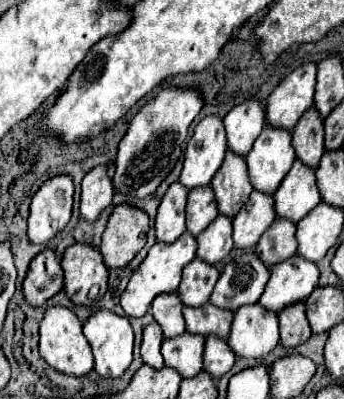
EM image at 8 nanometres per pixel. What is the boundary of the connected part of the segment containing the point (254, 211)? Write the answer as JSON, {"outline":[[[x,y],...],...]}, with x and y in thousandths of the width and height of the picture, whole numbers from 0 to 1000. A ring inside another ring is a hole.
{"outline":[[[735,479],[718,499],[718,509],[701,519],[695,539],[677,549],[677,604],[689,624],[730,629],[759,589],[788,569],[799,554],[799,524],[794,524],[794,494],[788,489],[753,489],[753,479]]]}

